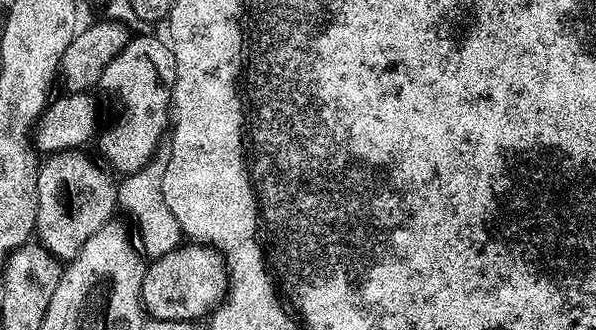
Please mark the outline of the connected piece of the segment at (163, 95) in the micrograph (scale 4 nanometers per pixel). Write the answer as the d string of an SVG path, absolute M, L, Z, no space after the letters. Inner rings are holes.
M132 37L127 47L109 60L105 72L101 72L98 89L119 101L119 118L113 119L104 130L102 127L97 138L102 161L116 175L136 174L164 145L173 122L175 58L170 45L164 39L162 42L159 38Z

